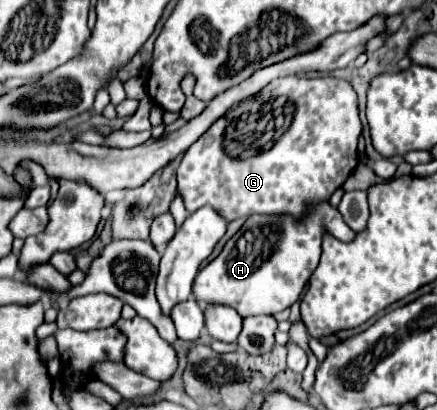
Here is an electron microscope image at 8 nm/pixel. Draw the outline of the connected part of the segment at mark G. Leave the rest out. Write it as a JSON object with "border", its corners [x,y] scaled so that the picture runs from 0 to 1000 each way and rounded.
{"border":[[[650,188],[641,232],[654,232],[659,246],[677,256],[677,276],[668,305],[659,310],[659,324],[650,324],[641,344],[622,354],[622,363],[595,373],[595,383],[572,383],[558,393],[522,383],[513,363],[513,315],[522,310],[522,285],[503,285],[476,315],[476,324],[467,324],[421,373],[403,432],[407,432],[407,471],[430,520],[444,520],[467,500],[485,500],[517,539],[572,524],[664,524],[682,539],[709,524],[709,515],[719,510],[709,500],[751,490],[755,476],[787,451],[796,427],[824,398],[819,339],[828,329],[828,305],[819,285],[819,251],[810,217],[787,193],[764,193],[764,188],[719,188],[719,193]]]}

